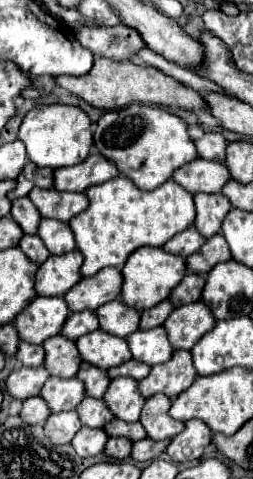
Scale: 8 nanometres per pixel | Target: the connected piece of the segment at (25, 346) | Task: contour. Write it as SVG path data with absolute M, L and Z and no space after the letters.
M22 342L20 348L18 348L18 362L24 364L24 366L42 366L44 364L44 348L42 346L36 346L36 344L28 344L28 342Z

